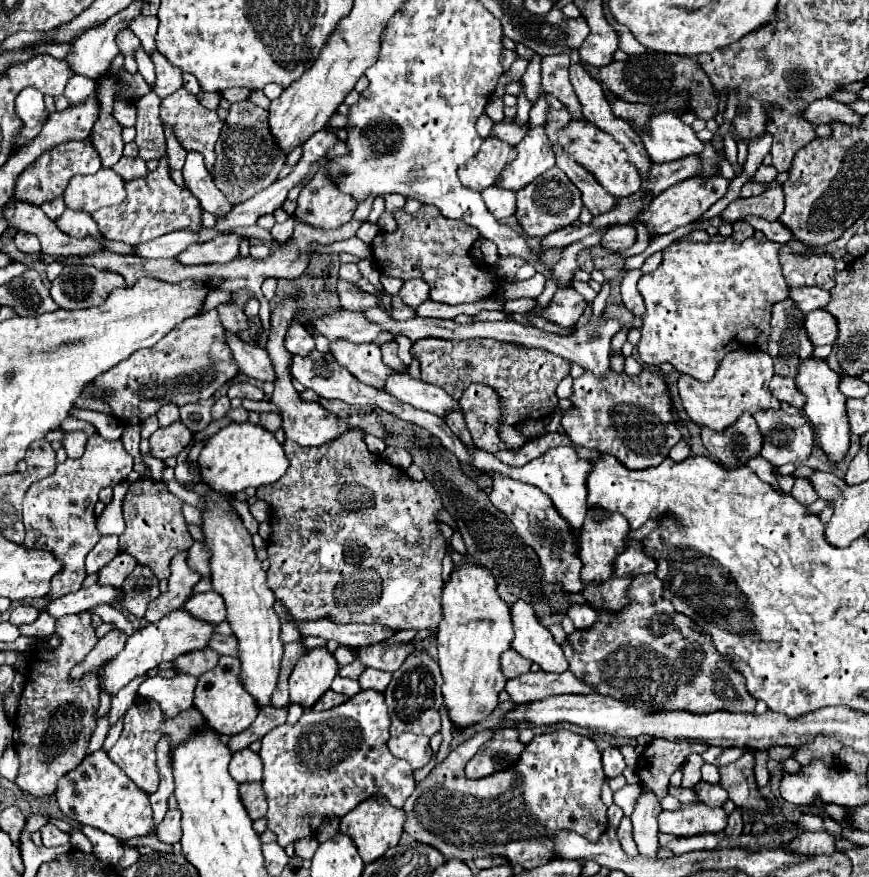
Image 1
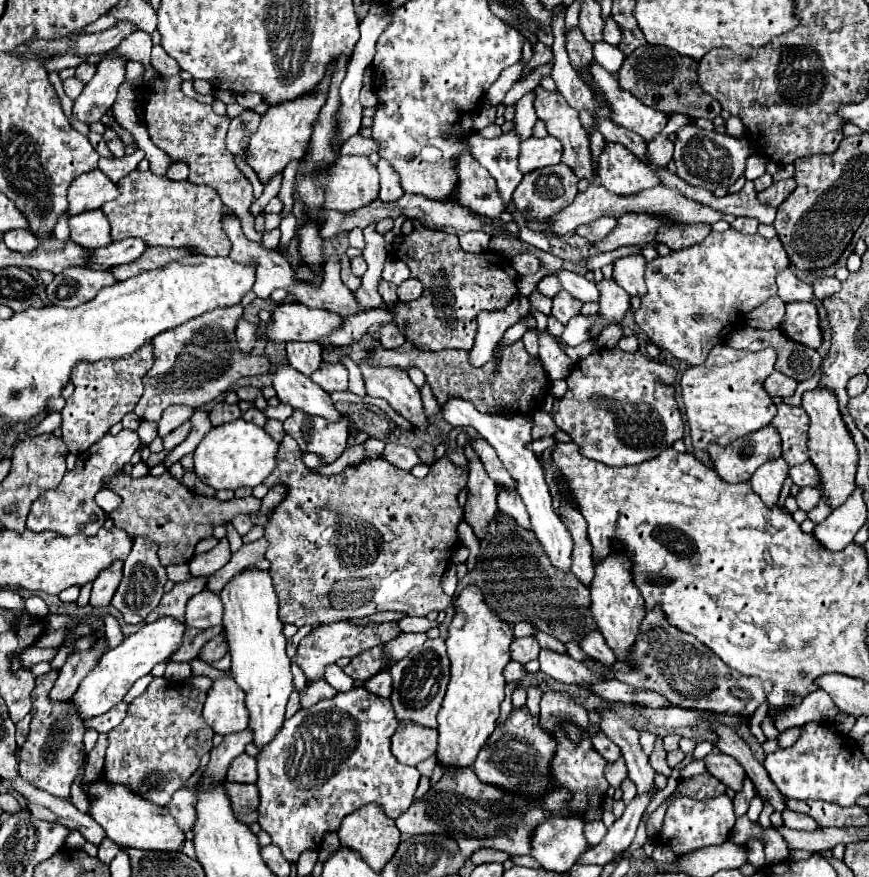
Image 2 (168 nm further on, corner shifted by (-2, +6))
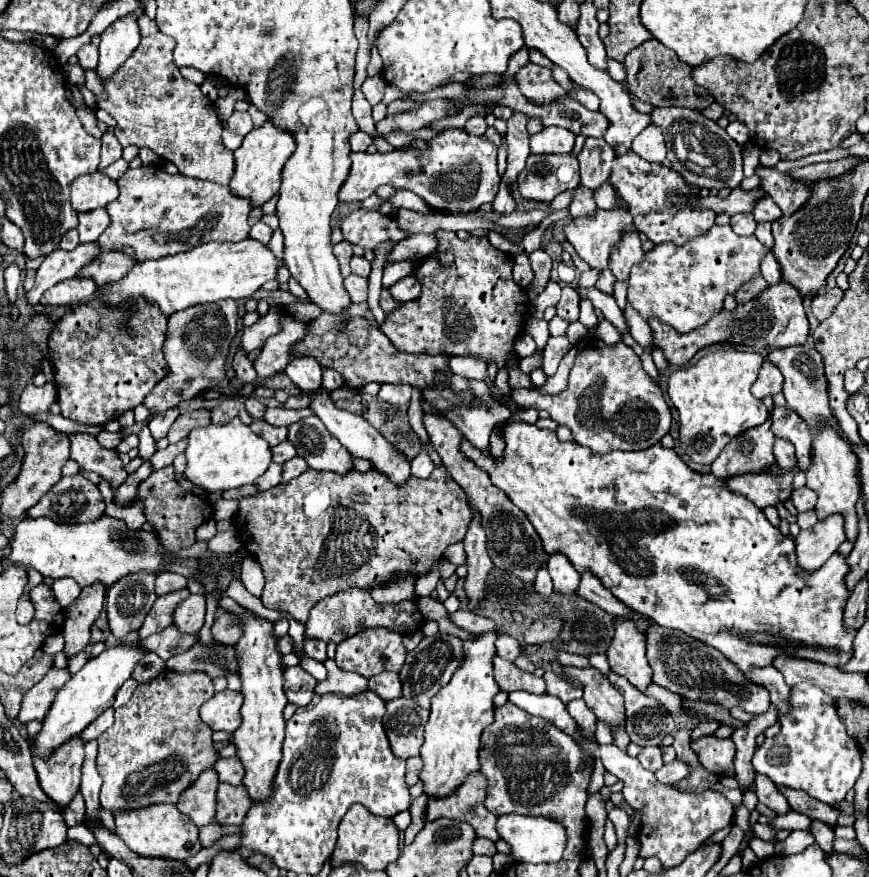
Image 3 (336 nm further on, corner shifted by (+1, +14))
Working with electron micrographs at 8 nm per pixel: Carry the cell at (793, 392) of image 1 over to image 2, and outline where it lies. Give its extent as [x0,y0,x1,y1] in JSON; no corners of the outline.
[763,372,797,398]

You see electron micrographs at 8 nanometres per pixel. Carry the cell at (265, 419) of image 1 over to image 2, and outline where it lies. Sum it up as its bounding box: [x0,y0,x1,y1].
[265,420,285,442]

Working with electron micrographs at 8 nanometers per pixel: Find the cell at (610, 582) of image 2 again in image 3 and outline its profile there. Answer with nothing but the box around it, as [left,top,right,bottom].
[608,618,652,690]

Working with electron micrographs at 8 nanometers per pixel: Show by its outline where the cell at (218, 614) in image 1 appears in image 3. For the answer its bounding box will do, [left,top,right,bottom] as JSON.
[174,594,206,632]

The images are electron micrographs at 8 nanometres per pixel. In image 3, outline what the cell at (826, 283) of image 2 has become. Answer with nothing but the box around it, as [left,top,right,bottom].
[812,286,844,322]

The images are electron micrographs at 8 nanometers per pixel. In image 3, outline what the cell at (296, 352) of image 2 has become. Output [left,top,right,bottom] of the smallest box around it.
[286,358,322,390]

